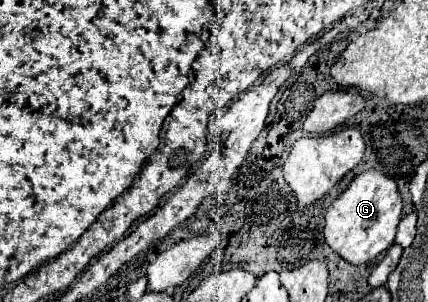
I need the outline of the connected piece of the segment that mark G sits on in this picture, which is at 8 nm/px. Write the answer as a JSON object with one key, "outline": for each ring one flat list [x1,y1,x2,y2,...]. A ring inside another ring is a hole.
{"outline":[[378,170,358,174,326,210,324,238,328,246,350,264,366,264,388,250,402,218,402,196,392,178]]}

